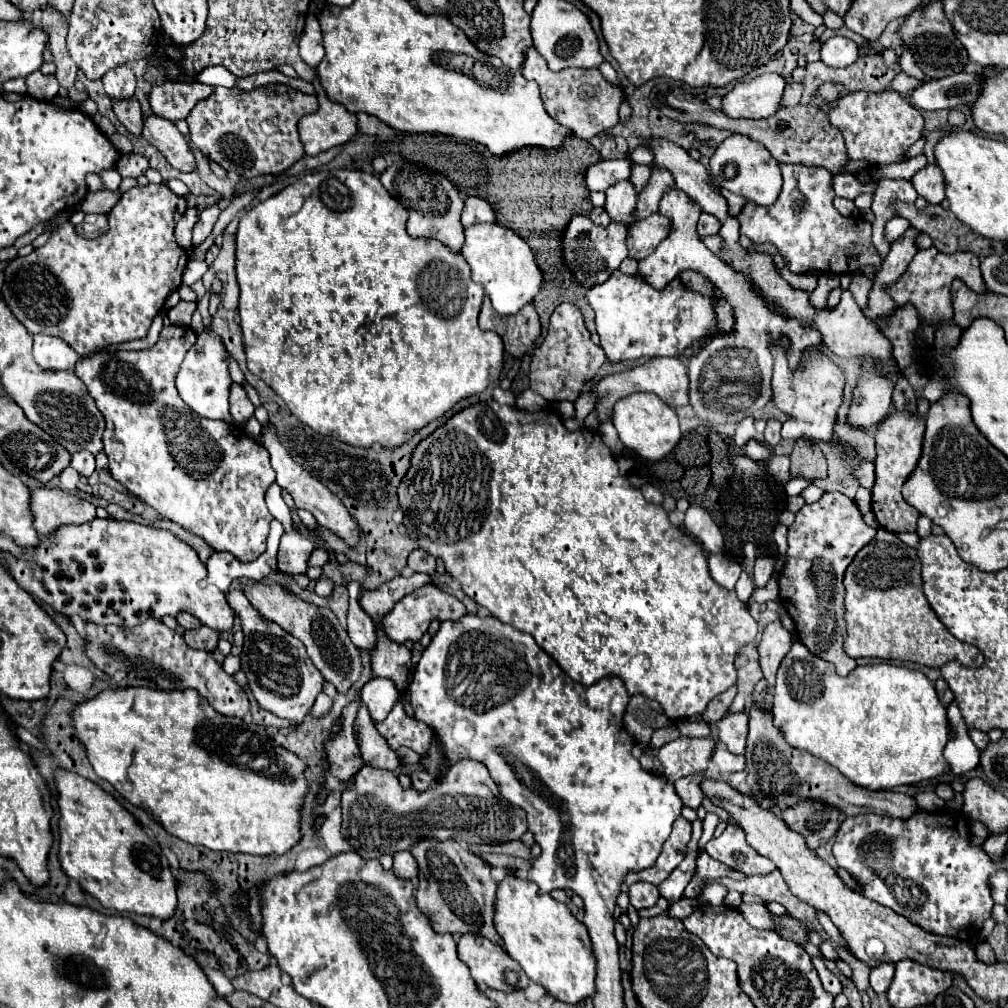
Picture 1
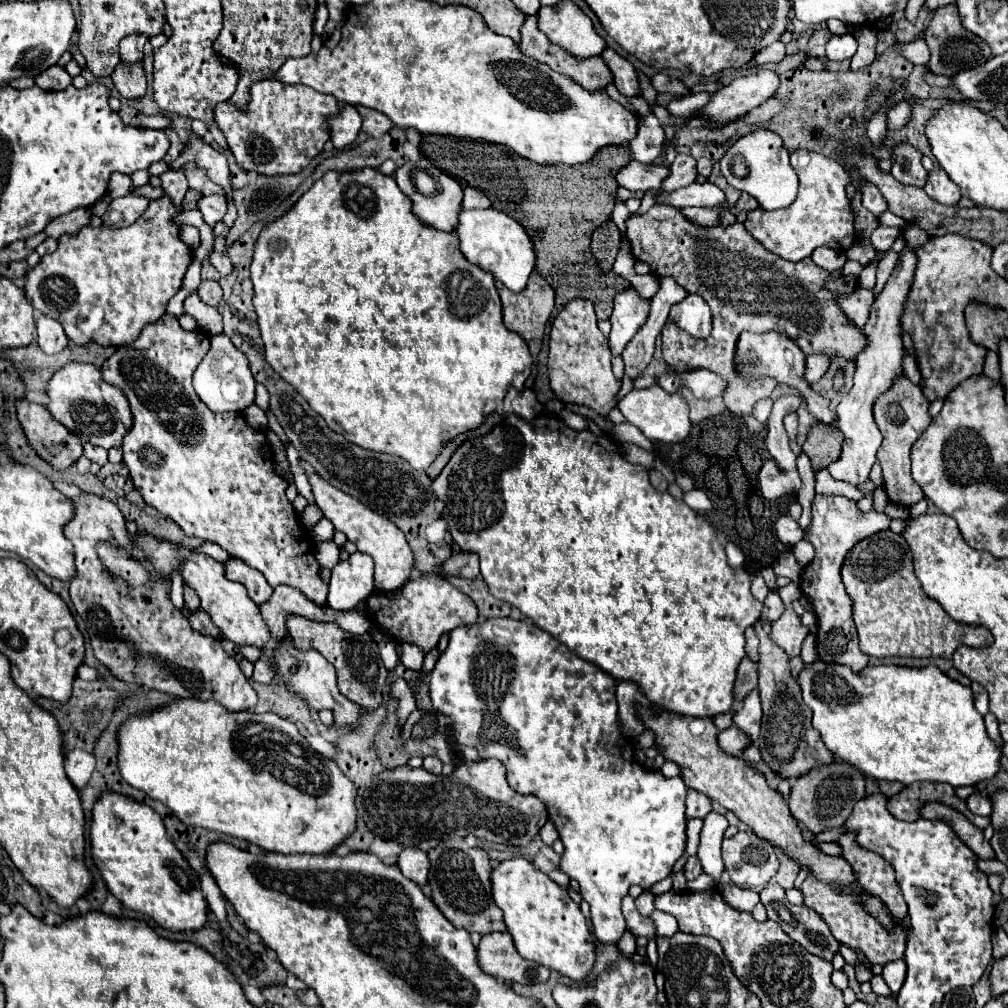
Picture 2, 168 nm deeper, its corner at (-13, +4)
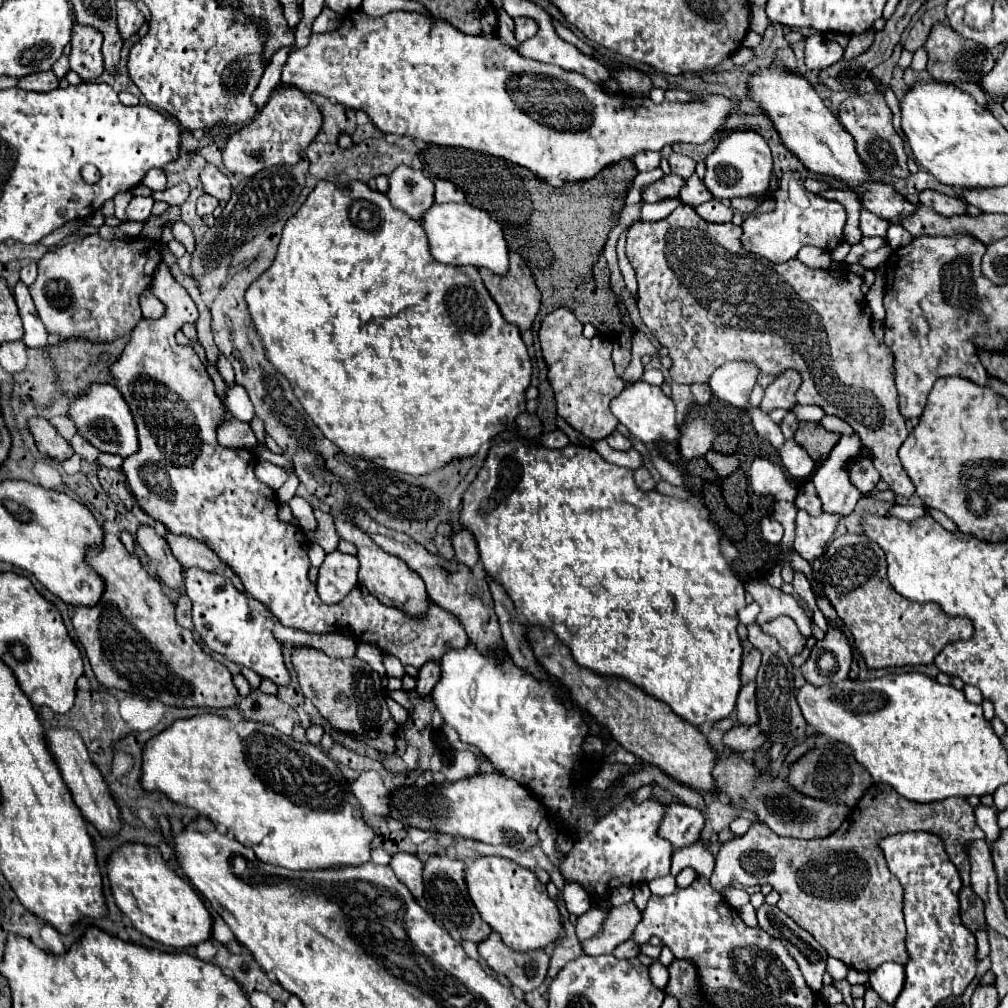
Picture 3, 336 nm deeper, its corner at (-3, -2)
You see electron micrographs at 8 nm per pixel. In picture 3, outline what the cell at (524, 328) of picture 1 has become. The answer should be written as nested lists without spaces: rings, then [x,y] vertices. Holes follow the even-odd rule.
[[[511,252],[509,260],[511,260],[511,264],[509,264],[507,276],[497,278],[497,276],[491,274],[489,270],[481,270],[481,278],[483,278],[483,284],[485,284],[485,288],[489,290],[491,298],[497,302],[497,306],[499,306],[499,310],[501,310],[505,322],[515,324],[521,332],[525,332],[525,330],[531,330],[531,324],[533,324],[533,320],[535,320],[535,316],[537,316],[537,312],[539,312],[541,292],[539,292],[539,288],[535,286],[533,274],[531,274],[529,266],[525,264],[525,260],[523,260],[519,254],[515,254],[515,252]]]

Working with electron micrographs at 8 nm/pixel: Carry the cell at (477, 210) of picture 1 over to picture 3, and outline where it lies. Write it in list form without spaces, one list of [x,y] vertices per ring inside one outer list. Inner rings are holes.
[[[435,180],[435,202],[457,202],[457,204],[463,204],[467,202],[465,200],[465,194],[461,188],[457,188],[455,184],[447,182],[447,180]]]

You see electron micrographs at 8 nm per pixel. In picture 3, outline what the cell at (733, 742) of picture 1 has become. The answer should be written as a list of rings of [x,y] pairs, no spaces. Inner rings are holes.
[[[747,684],[741,688],[737,698],[737,722],[739,724],[757,724],[757,710],[755,710],[755,684]]]

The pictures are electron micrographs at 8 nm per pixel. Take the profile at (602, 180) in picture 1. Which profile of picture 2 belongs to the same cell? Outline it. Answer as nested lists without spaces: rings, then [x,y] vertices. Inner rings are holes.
[[[637,160],[629,162],[619,174],[617,182],[619,186],[631,190],[631,192],[647,192],[647,190],[659,190],[661,182],[669,176],[667,166],[653,166],[653,164],[641,164]]]

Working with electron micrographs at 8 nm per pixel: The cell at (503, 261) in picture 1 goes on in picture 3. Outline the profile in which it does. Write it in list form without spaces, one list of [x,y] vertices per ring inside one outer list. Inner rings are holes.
[[[433,204],[423,216],[423,228],[427,232],[431,254],[435,260],[451,266],[475,266],[487,268],[497,276],[505,276],[509,270],[509,248],[501,226],[491,216],[469,204]]]

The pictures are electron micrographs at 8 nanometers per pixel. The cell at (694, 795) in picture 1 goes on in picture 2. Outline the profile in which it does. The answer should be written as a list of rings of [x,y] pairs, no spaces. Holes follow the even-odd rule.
[[[689,790],[689,794],[687,794],[687,810],[685,810],[687,820],[705,818],[709,812],[711,812],[711,800],[701,792]]]

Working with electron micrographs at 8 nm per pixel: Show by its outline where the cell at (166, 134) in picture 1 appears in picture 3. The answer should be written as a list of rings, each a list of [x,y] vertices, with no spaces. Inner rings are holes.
[[[207,164],[201,172],[201,184],[203,184],[203,190],[211,196],[215,196],[217,200],[229,200],[231,196],[231,184],[229,184],[229,178],[217,170],[213,164]]]

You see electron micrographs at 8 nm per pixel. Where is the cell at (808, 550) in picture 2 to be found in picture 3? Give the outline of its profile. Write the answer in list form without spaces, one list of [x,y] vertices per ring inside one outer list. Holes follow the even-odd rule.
[[[799,509],[796,516],[795,550],[807,562],[821,556],[827,544],[833,538],[835,528],[843,520],[841,514],[821,514],[817,518],[807,516],[805,510]]]

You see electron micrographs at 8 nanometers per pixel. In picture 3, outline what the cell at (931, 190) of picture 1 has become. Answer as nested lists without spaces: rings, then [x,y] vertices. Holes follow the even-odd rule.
[[[923,190],[919,194],[919,202],[927,208],[933,208],[935,212],[943,214],[943,216],[957,216],[957,214],[965,214],[965,202],[953,198],[953,196],[947,196],[947,194],[941,194],[941,192],[935,192],[935,190]]]

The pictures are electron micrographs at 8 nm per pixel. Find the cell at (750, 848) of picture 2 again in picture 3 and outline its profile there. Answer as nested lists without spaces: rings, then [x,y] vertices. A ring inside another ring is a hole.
[[[873,784],[859,804],[851,810],[851,814],[845,818],[845,822],[839,826],[839,830],[827,838],[817,840],[799,840],[799,838],[783,838],[771,832],[765,824],[753,824],[745,836],[723,842],[717,854],[717,864],[711,876],[711,886],[719,892],[725,892],[733,886],[733,882],[739,882],[743,886],[755,886],[755,884],[771,884],[779,894],[779,908],[791,916],[803,930],[807,930],[815,940],[829,952],[829,956],[845,962],[849,968],[861,970],[861,972],[873,972],[883,962],[907,962],[907,950],[905,950],[905,922],[903,922],[903,888],[889,872],[883,852],[877,848],[877,840],[881,836],[889,836],[895,832],[907,832],[907,830],[923,830],[923,832],[935,832],[943,838],[945,850],[951,858],[951,862],[957,866],[963,888],[959,892],[961,898],[961,910],[963,910],[963,924],[975,932],[985,924],[983,916],[983,900],[971,890],[969,880],[969,858],[963,850],[963,846],[969,840],[985,838],[983,830],[975,824],[973,808],[965,798],[947,798],[947,802],[927,802],[927,806],[919,806],[919,802],[907,802],[891,790],[891,786],[877,786]]]

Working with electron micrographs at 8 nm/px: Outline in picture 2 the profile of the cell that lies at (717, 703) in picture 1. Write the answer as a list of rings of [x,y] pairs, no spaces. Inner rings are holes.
[[[745,656],[739,664],[739,672],[737,672],[737,680],[735,680],[735,702],[741,702],[747,692],[751,692],[757,686],[757,664]]]

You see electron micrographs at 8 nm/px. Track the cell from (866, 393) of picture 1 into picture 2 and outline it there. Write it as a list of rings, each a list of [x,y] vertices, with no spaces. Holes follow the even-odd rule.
[[[903,248],[901,256],[897,260],[897,266],[891,272],[881,296],[877,296],[877,300],[873,302],[869,322],[863,326],[863,332],[869,338],[869,344],[857,358],[855,384],[853,384],[851,392],[847,392],[837,406],[839,430],[843,432],[845,440],[843,440],[843,452],[841,452],[839,460],[829,464],[827,470],[835,480],[845,480],[853,486],[863,484],[869,478],[871,466],[875,464],[875,454],[883,440],[877,424],[873,424],[873,412],[871,412],[873,400],[877,394],[885,392],[885,388],[889,388],[889,384],[893,384],[893,380],[897,376],[903,374],[903,368],[901,368],[903,342],[901,342],[899,316],[901,316],[901,308],[905,306],[905,296],[909,292],[909,280],[913,280],[915,264],[917,264],[917,258],[913,256],[913,250]]]

